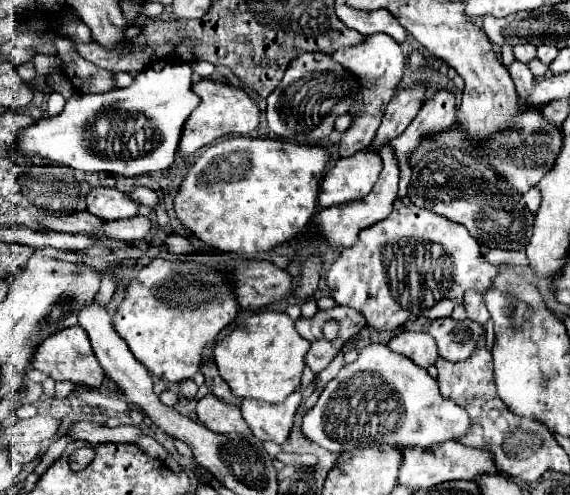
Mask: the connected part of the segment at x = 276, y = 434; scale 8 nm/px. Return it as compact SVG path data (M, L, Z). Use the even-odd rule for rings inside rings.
M293 392L281 404L269 404L269 402L245 398L241 406L241 414L249 424L251 432L255 434L255 438L283 444L291 434L293 418L301 400L303 400L301 392Z

